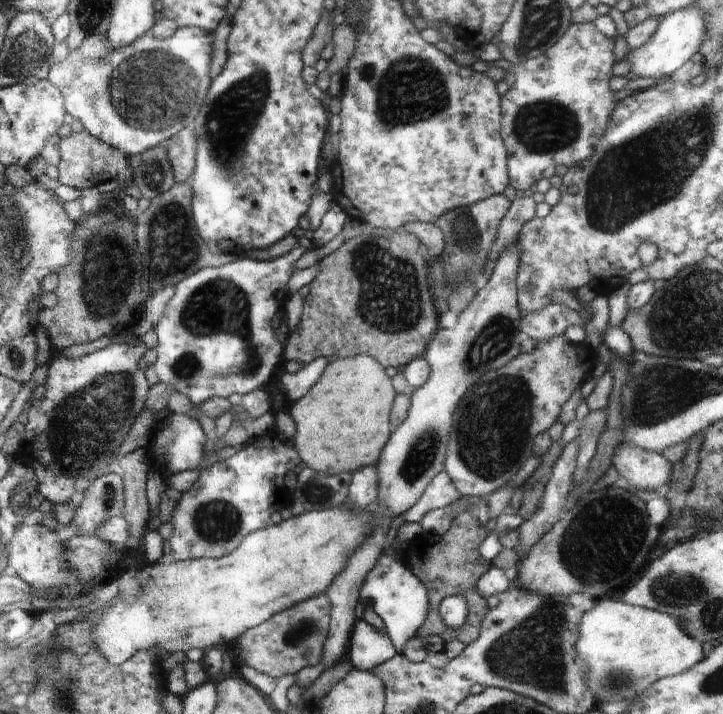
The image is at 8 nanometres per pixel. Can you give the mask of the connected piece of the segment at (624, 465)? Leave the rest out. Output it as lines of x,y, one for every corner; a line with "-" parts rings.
623,442
616,450
612,466
618,470
622,480
630,484
634,490
656,491
662,488
668,478
672,464
661,454
642,450

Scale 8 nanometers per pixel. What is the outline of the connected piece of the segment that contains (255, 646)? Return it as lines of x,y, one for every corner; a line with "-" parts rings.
326,594
312,596
300,602
296,608
275,614
240,636
239,655
247,667
254,668
274,680
295,675
306,666
322,661
323,648
329,634
330,600

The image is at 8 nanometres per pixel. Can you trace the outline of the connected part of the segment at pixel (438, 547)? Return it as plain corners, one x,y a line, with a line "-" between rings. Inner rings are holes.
462,510
454,516
446,532
438,534
423,531
420,536
416,536
416,539
408,542
406,548
402,548
402,562
426,587
430,603
429,610
434,612
434,620
425,620
418,628
416,636
422,636
422,638
440,636
440,628
442,628
444,640
458,638
462,644
469,645
478,638
488,606
486,599
476,592
476,582
491,566
491,562
484,560
478,552
478,547
488,534
485,525
482,525
478,517
472,516
468,510
-
449,596
463,596
467,600
466,622
458,628
450,628
440,620
439,604

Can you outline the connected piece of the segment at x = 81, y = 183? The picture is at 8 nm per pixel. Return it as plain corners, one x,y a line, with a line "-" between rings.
84,129
80,132
72,132
68,137
60,138
59,152
58,179
66,186
74,186
78,190
84,190
84,188
92,188
92,186
110,180
117,180
120,186
119,190
126,186
132,186
134,172
130,167
128,156
117,148
98,140

